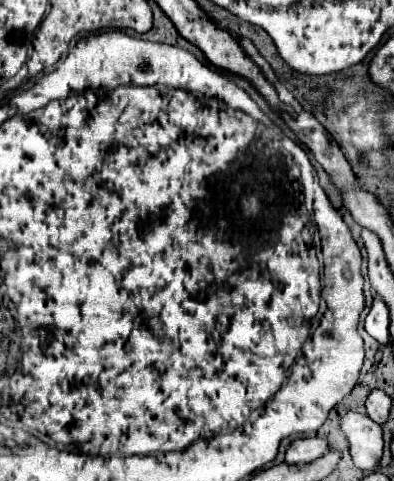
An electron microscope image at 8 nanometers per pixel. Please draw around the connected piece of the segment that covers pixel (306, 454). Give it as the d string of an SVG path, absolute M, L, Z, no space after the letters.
M297 438L287 446L285 462L287 464L309 464L321 458L329 450L323 438Z

